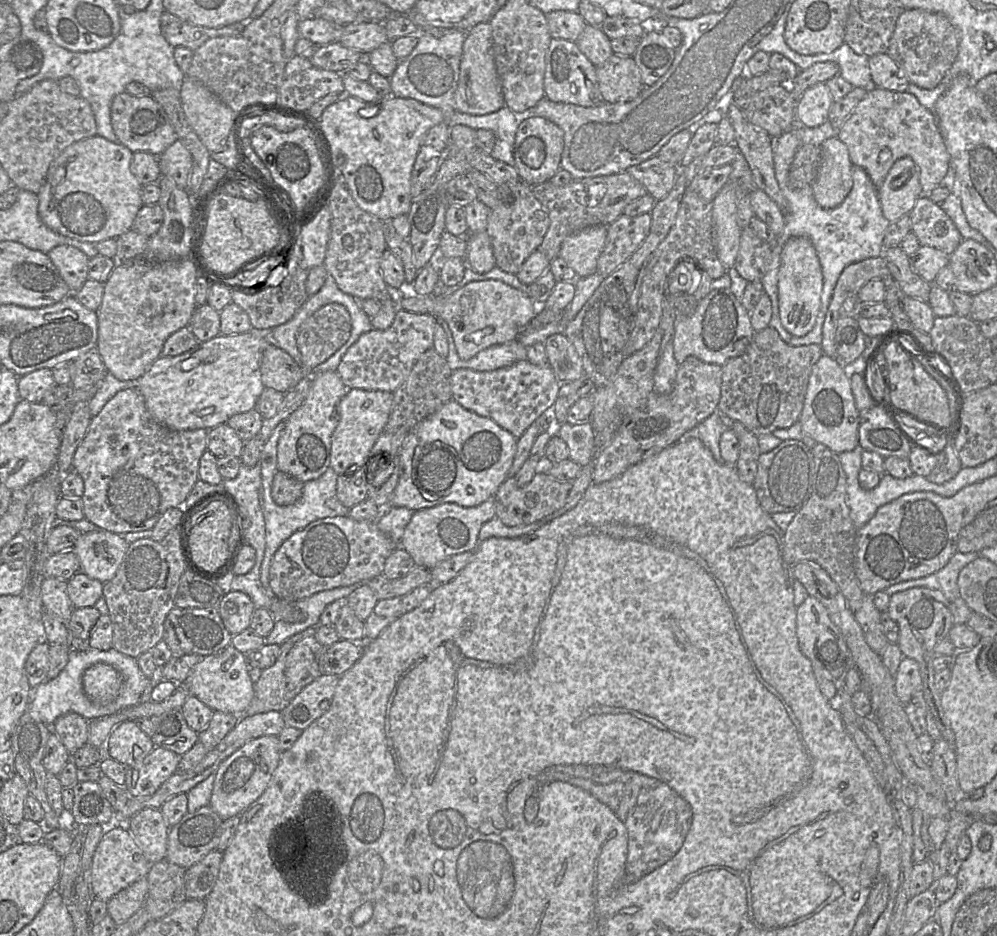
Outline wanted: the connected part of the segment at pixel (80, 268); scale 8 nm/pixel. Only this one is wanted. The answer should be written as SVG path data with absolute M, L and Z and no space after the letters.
M67 244L54 247L47 255L71 293L79 291L88 279L88 262L90 257L78 248Z

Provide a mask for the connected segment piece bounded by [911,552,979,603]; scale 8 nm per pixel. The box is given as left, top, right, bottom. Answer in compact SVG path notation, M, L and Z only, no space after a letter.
M956 552L939 571L923 578L912 579L911 588L925 587L940 591L951 603L960 597L957 584L960 571L978 556L979 552Z

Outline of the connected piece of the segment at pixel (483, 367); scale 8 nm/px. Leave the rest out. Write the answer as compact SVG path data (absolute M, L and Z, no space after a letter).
M438 319L438 325L441 325L447 337L448 356L446 360L452 370L468 368L476 371L492 371L510 366L521 360L527 360L527 347L518 339L490 346L469 360L462 360L457 353L452 332L447 322Z

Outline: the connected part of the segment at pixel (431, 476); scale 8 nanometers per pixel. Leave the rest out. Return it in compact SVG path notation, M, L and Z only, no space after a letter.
M451 399L419 422L399 450L400 475L389 506L414 511L443 503L474 507L495 496L506 480L517 439L493 420L481 417Z

